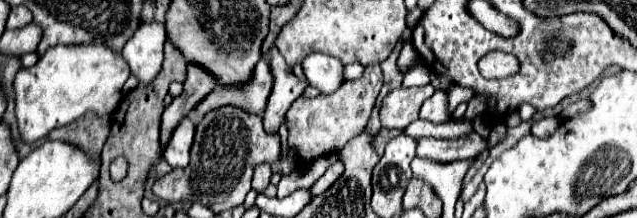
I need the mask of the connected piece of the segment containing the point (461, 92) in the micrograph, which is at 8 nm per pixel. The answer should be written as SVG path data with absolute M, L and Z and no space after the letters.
M453 85L447 91L447 95L449 95L449 109L455 109L461 101L469 101L473 97L473 91L469 91L465 87L459 87L459 85Z

